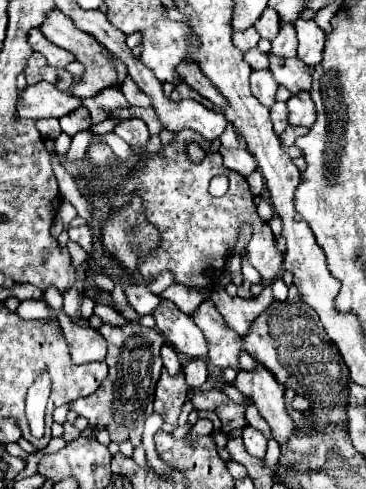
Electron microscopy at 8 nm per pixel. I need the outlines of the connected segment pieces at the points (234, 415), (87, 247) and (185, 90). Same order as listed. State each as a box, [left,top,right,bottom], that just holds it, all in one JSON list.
[[215,396,251,432],[69,226,93,252],[171,84,215,108]]

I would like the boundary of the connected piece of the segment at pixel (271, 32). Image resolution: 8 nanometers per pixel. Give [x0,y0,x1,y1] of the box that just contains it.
[253,8,279,40]

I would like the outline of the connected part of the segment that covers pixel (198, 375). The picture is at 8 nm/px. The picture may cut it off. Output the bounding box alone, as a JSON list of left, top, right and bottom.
[185,358,209,388]

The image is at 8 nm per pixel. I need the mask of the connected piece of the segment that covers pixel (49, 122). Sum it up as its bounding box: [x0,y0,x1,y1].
[35,118,61,140]

